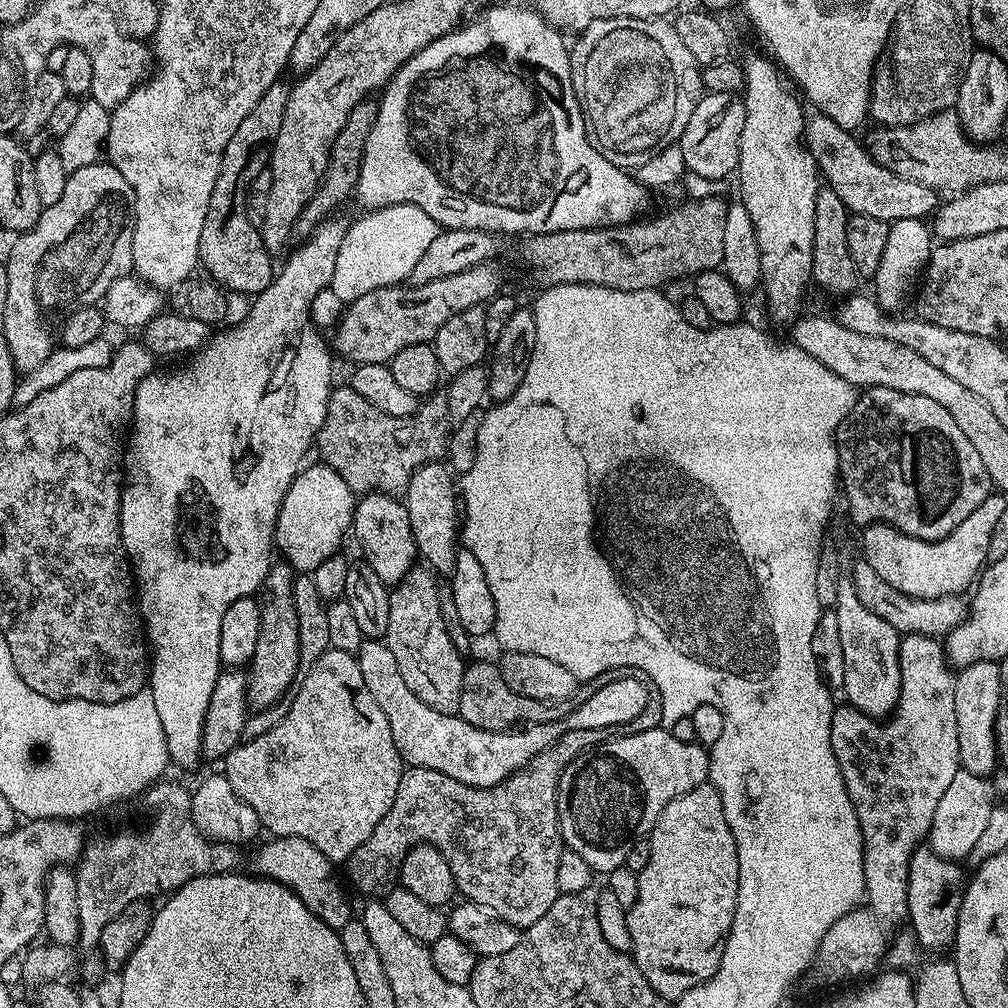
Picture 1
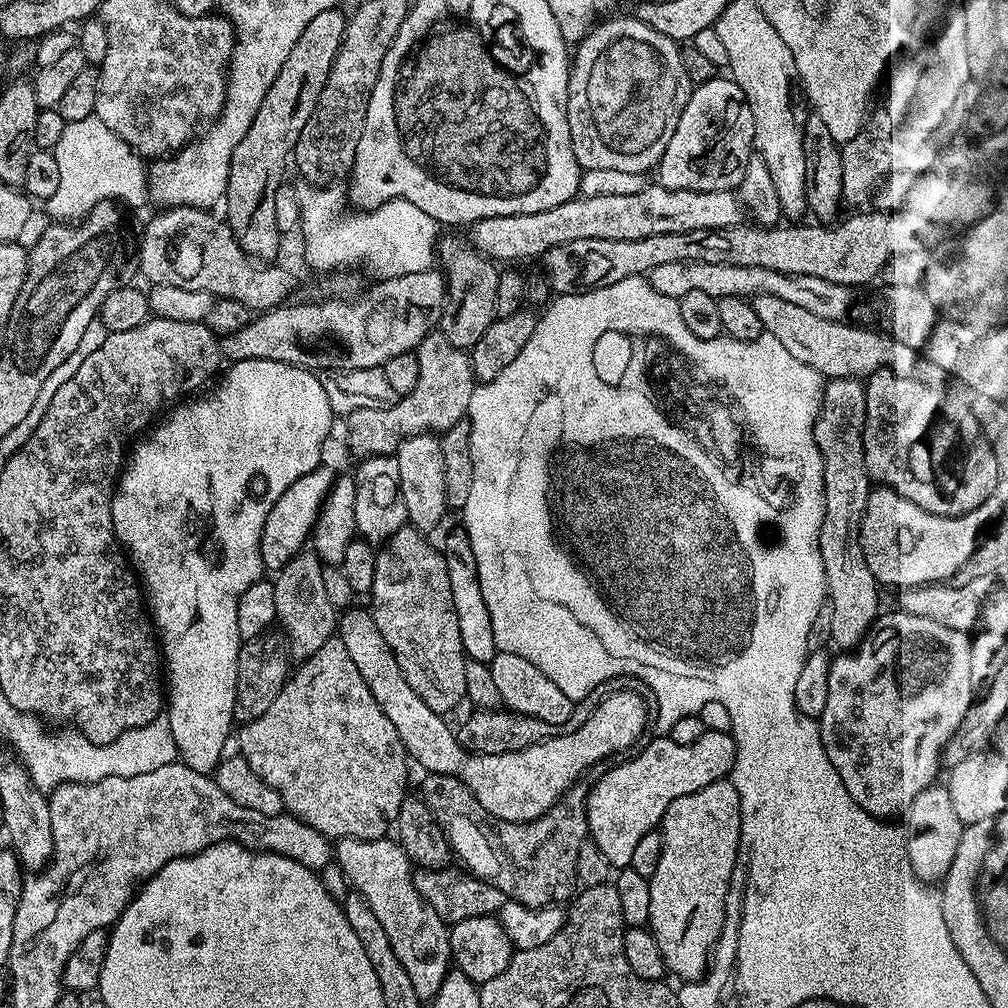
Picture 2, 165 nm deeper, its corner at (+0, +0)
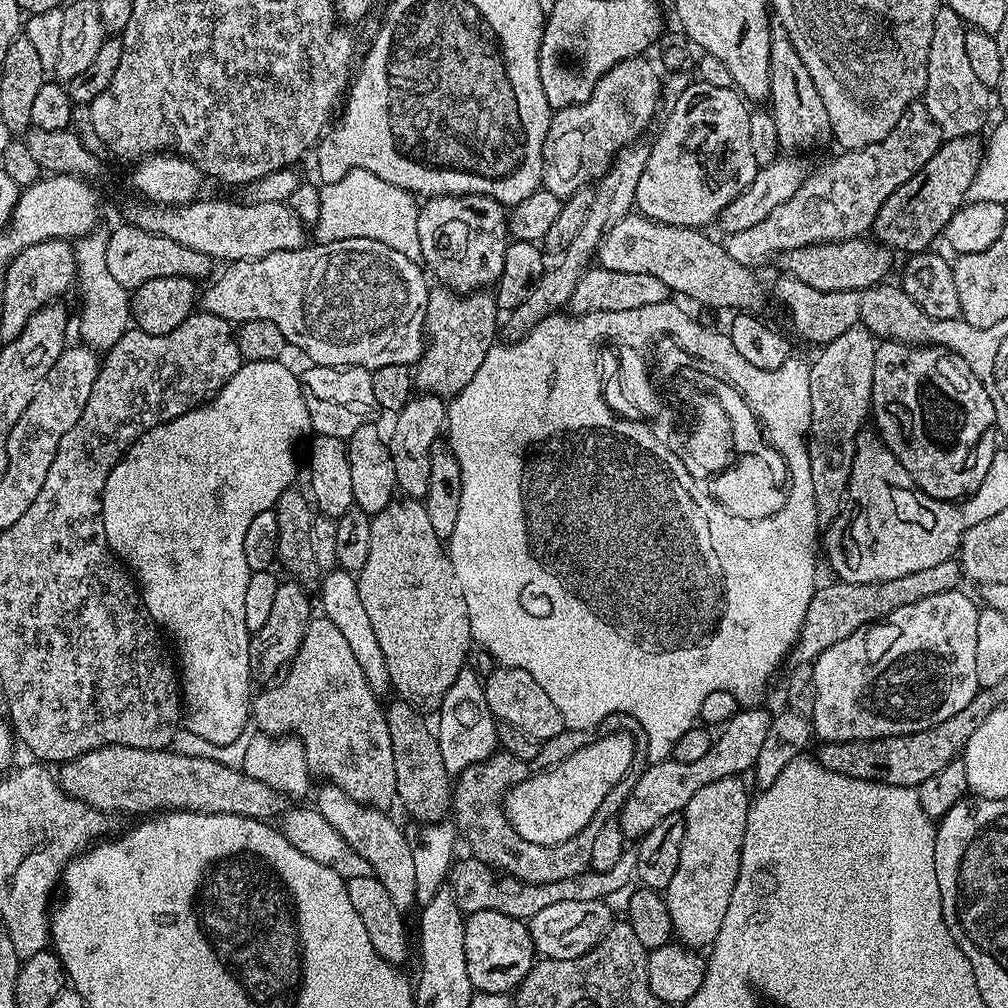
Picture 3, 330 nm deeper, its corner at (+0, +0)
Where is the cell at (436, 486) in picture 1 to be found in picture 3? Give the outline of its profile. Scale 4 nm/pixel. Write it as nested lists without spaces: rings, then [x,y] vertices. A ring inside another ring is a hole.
[[[413,395],[402,411],[395,413],[392,436],[387,437],[388,449],[394,458],[394,474],[397,489],[405,497],[422,498],[430,484],[430,450],[432,444],[441,439],[446,428],[448,409],[439,396]]]

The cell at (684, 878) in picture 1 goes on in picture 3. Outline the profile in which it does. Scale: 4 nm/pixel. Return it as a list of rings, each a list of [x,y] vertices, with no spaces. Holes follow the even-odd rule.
[[[739,776],[718,778],[708,786],[702,786],[694,798],[685,806],[684,837],[682,838],[682,854],[678,854],[678,870],[674,870],[674,878],[670,878],[670,886],[663,893],[666,906],[670,910],[670,922],[675,939],[686,948],[693,950],[707,949],[718,938],[718,930],[722,930],[722,918],[726,918],[726,906],[730,906],[730,894],[734,894],[734,882],[740,869],[740,851],[746,834],[746,818],[750,795],[744,789],[745,781]]]

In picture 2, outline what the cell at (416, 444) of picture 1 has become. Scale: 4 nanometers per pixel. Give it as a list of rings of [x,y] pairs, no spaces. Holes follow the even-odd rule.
[[[433,330],[414,350],[418,358],[418,383],[410,394],[399,397],[394,406],[389,408],[363,408],[347,413],[348,420],[348,444],[356,458],[365,456],[391,456],[406,442],[408,438],[415,436],[427,436],[429,434],[443,434],[454,426],[454,422],[465,419],[470,406],[470,394],[478,383],[472,373],[472,357],[467,351],[454,346],[438,330]]]

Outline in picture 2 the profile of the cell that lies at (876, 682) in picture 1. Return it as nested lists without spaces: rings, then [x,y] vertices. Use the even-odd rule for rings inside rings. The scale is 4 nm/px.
[[[855,376],[850,378],[831,378],[824,385],[824,393],[820,399],[820,409],[814,422],[814,442],[824,467],[824,517],[820,527],[820,553],[822,566],[826,574],[826,596],[832,602],[834,614],[830,621],[830,640],[840,650],[851,650],[859,644],[868,628],[881,615],[880,592],[874,574],[870,574],[870,566],[866,566],[866,558],[860,545],[860,523],[866,510],[870,481],[864,465],[864,414],[866,394],[864,384]]]

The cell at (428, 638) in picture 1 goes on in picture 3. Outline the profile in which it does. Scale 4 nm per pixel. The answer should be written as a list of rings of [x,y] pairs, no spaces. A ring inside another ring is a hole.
[[[393,498],[384,510],[371,517],[370,555],[366,557],[366,566],[356,576],[358,594],[362,594],[362,606],[374,626],[374,634],[378,637],[378,646],[382,646],[382,658],[386,658],[386,670],[390,670],[391,691],[399,699],[405,700],[411,708],[421,714],[435,713],[442,706],[442,698],[446,698],[446,690],[454,686],[454,678],[465,669],[464,659],[468,656],[468,647],[474,641],[470,630],[470,614],[466,610],[466,598],[462,598],[462,582],[458,582],[458,574],[454,574],[454,566],[446,551],[445,541],[434,534],[434,526],[430,523],[430,514],[426,514],[426,506],[416,498]]]

